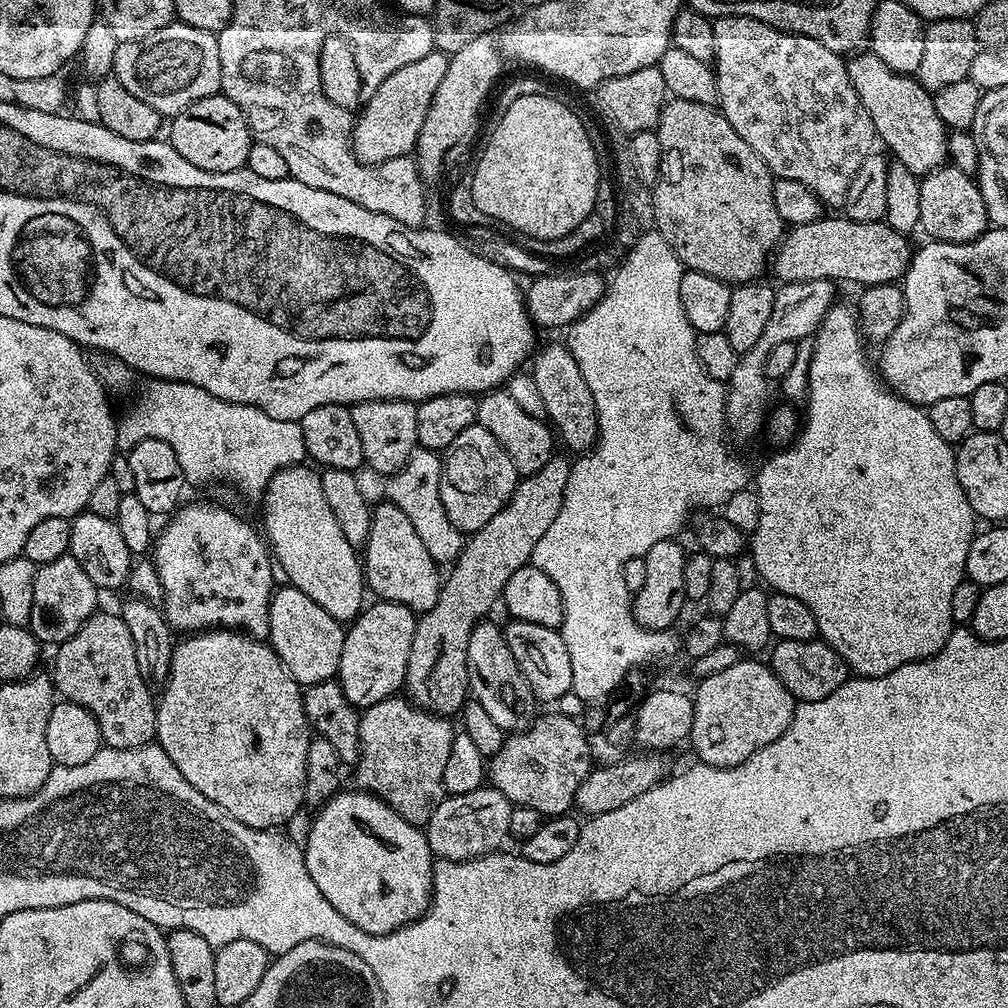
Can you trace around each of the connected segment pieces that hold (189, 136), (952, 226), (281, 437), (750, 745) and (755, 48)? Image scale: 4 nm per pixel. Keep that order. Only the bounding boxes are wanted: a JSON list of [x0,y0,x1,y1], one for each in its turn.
[[170,94,254,172],[919,164,990,242],[119,380,308,498],[690,658,797,768],[712,16,878,205]]

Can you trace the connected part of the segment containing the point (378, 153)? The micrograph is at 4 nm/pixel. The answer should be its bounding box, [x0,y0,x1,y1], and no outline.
[352,51,448,164]

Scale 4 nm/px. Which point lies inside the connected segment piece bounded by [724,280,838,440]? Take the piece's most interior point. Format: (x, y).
(799, 307)

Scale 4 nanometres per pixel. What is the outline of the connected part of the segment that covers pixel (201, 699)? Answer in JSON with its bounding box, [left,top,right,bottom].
[155,626,310,829]

